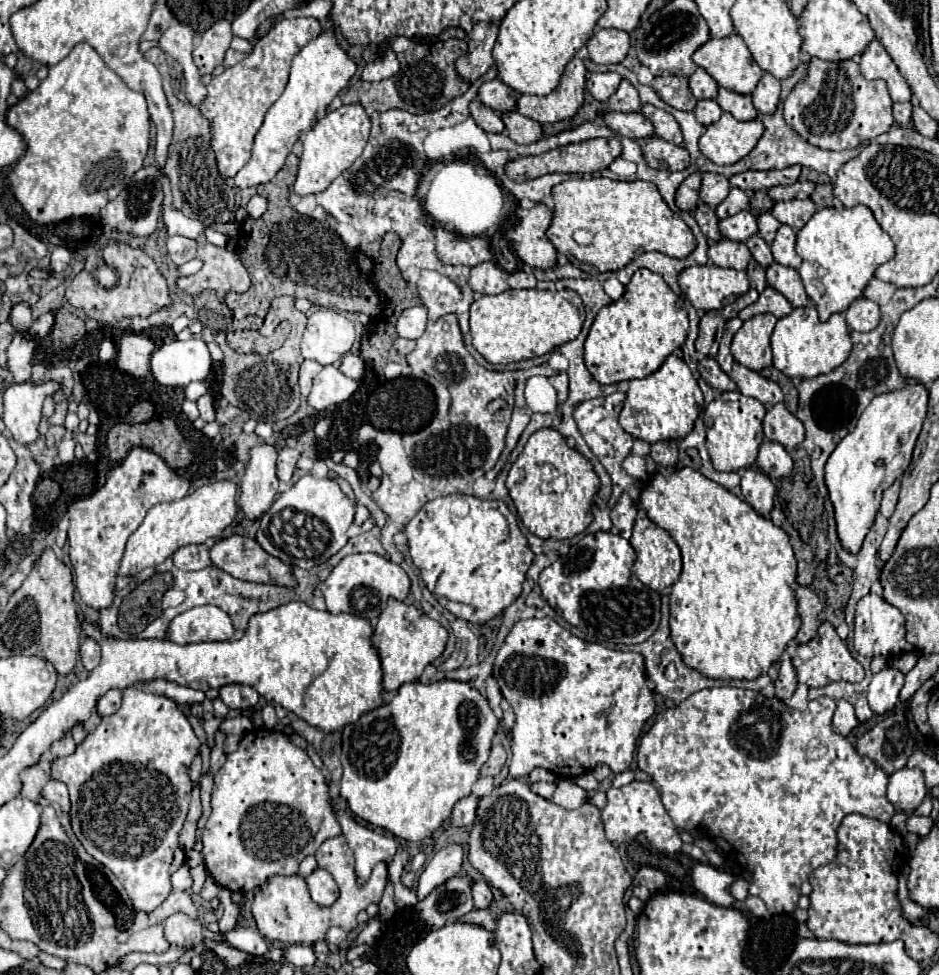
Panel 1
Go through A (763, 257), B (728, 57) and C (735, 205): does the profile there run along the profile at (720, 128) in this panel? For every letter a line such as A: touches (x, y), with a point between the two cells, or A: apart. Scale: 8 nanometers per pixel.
A: apart
B: apart
C: apart

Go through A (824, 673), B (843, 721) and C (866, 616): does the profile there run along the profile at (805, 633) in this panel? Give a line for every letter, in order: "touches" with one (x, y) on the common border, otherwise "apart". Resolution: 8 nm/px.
A: touches (813, 636)
B: apart
C: apart

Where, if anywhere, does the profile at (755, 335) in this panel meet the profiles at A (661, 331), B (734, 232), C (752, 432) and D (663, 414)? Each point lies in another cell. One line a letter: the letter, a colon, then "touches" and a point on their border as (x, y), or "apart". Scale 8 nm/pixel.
A: apart
B: apart
C: apart
D: apart

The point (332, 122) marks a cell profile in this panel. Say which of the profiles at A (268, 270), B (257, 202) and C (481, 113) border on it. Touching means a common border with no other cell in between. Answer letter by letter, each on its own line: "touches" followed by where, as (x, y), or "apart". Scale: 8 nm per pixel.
A: touches (297, 171)
B: apart
C: apart

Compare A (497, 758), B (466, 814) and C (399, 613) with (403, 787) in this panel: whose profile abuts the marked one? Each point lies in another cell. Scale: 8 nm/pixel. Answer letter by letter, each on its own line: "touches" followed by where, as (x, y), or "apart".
A: touches (488, 754)
B: touches (453, 808)
C: touches (407, 682)

